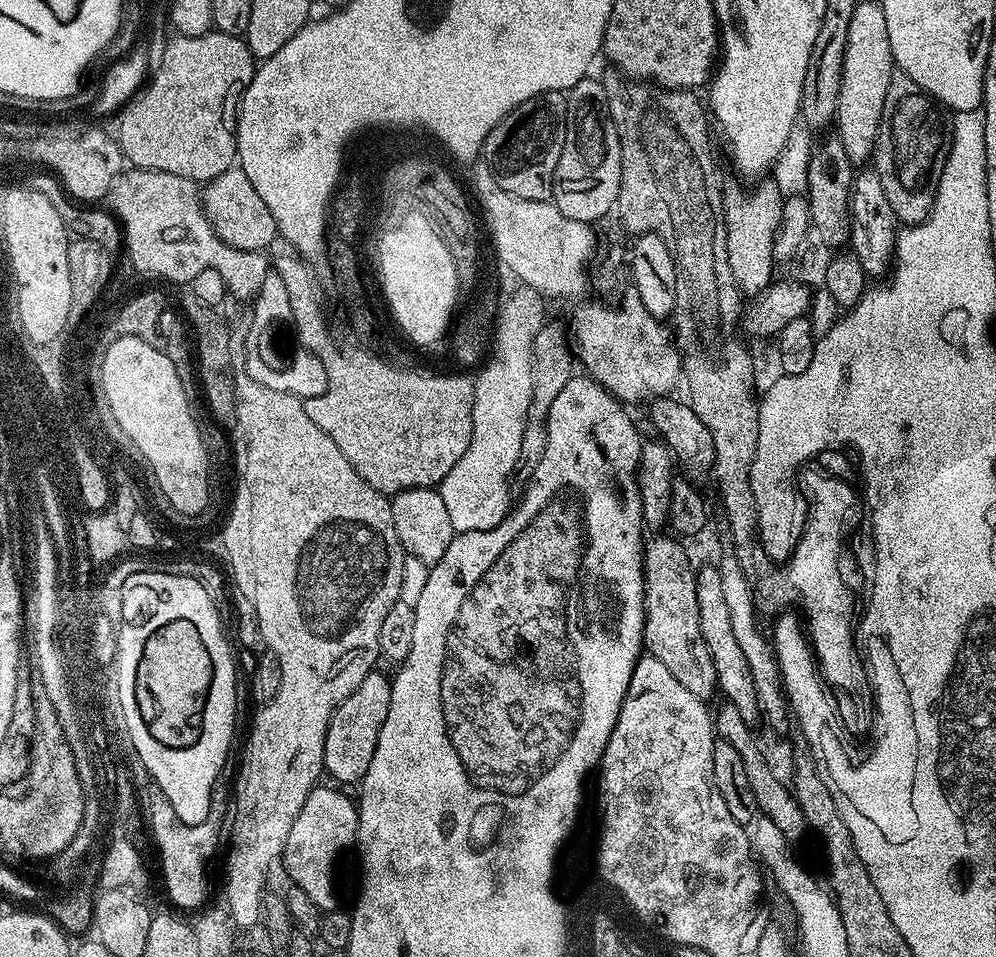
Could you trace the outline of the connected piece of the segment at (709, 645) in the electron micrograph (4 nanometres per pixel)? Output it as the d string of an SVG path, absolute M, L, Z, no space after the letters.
M704 566L696 574L696 597L698 598L698 622L702 626L702 636L706 648L710 650L710 658L714 658L714 670L719 691L725 694L727 703L738 710L742 722L753 726L761 723L762 717L758 706L758 695L754 690L754 681L750 674L749 663L746 660L738 641L734 638L733 627L730 624L730 609L726 606L725 595L722 594L721 577L716 566Z

